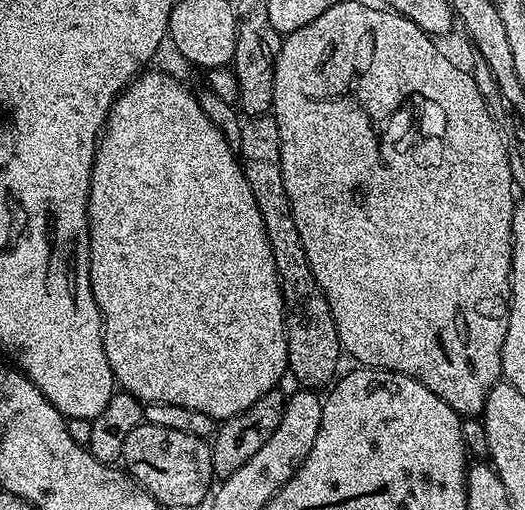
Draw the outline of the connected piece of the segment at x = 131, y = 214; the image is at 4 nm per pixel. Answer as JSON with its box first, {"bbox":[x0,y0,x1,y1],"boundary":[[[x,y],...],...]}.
{"bbox":[87,71,288,422],"boundary":[[[151,71],[140,72],[115,99],[99,142],[95,145],[87,203],[91,289],[103,319],[105,358],[113,370],[116,385],[141,402],[189,406],[189,410],[201,410],[201,414],[209,414],[217,422],[222,422],[248,410],[265,393],[274,389],[283,372],[288,371],[283,289],[279,287],[277,266],[273,262],[265,222],[261,222],[261,210],[257,210],[257,198],[253,198],[253,190],[249,190],[238,155],[229,148],[221,130],[205,116],[194,91],[190,92],[185,85],[178,84],[163,72]]]}

